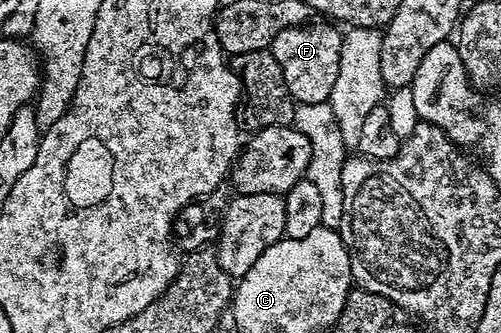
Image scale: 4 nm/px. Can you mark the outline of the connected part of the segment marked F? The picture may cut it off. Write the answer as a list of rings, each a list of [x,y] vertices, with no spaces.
[[[315,20],[306,26],[290,26],[285,28],[285,32],[277,32],[269,48],[277,64],[281,64],[281,72],[285,72],[285,85],[289,87],[291,97],[296,103],[326,102],[333,92],[333,84],[336,83],[344,31],[330,21],[319,21],[323,22]]]

